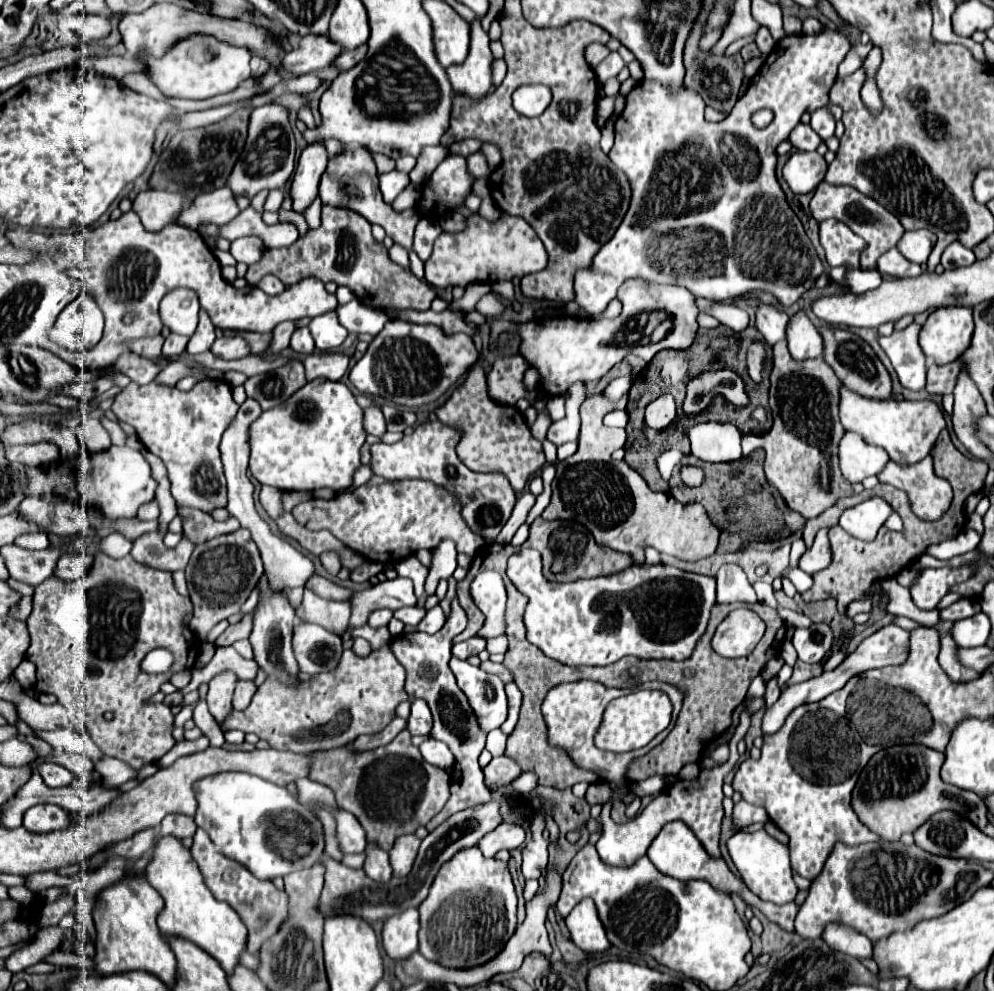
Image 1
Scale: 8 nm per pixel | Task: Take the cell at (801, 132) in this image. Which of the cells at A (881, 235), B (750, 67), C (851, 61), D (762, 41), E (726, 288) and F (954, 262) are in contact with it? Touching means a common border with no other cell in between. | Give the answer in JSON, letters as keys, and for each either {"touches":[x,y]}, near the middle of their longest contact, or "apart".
{"A":"apart","B":"apart","C":"apart","D":"apart","E":{"touches":[793,128]},"F":"apart"}

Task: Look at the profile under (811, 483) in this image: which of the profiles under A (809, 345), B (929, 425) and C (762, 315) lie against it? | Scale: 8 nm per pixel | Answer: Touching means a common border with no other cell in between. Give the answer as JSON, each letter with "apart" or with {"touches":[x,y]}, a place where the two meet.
{"A":{"touches":[797,359]},"B":{"touches":[838,409]},"C":{"touches":[777,341]}}

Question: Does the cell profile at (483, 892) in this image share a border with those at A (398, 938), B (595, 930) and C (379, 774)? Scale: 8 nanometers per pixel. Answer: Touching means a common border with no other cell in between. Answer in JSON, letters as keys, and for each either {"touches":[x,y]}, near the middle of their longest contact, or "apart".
{"A":{"touches":[418,928]},"B":"apart","C":"apart"}

